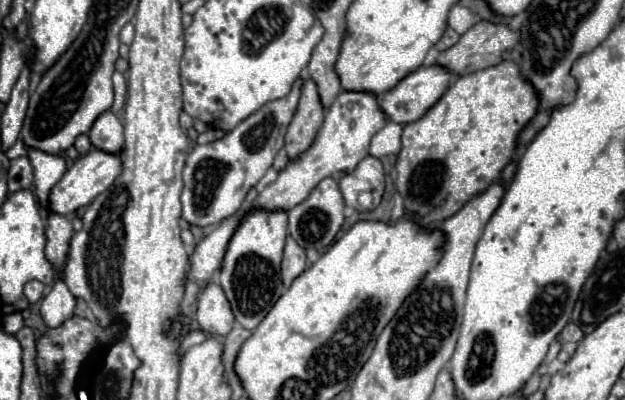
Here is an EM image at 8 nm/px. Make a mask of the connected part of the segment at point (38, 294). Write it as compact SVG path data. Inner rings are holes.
M30 280L30 282L24 286L24 294L26 294L28 302L34 304L34 302L38 302L38 300L42 298L42 294L44 294L44 284L38 282L38 280Z

